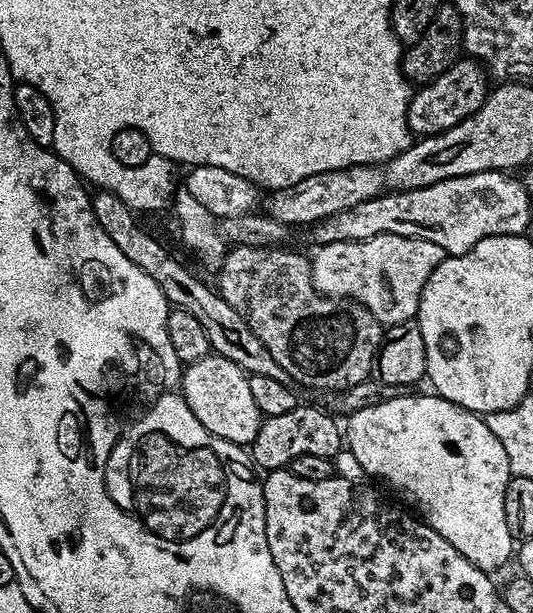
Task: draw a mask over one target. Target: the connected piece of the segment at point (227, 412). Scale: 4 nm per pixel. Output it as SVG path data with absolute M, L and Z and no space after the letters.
M211 354L183 367L180 391L192 414L200 418L200 426L204 426L204 430L233 444L249 446L253 444L264 419L252 398L249 381L248 373L236 366L236 362Z

